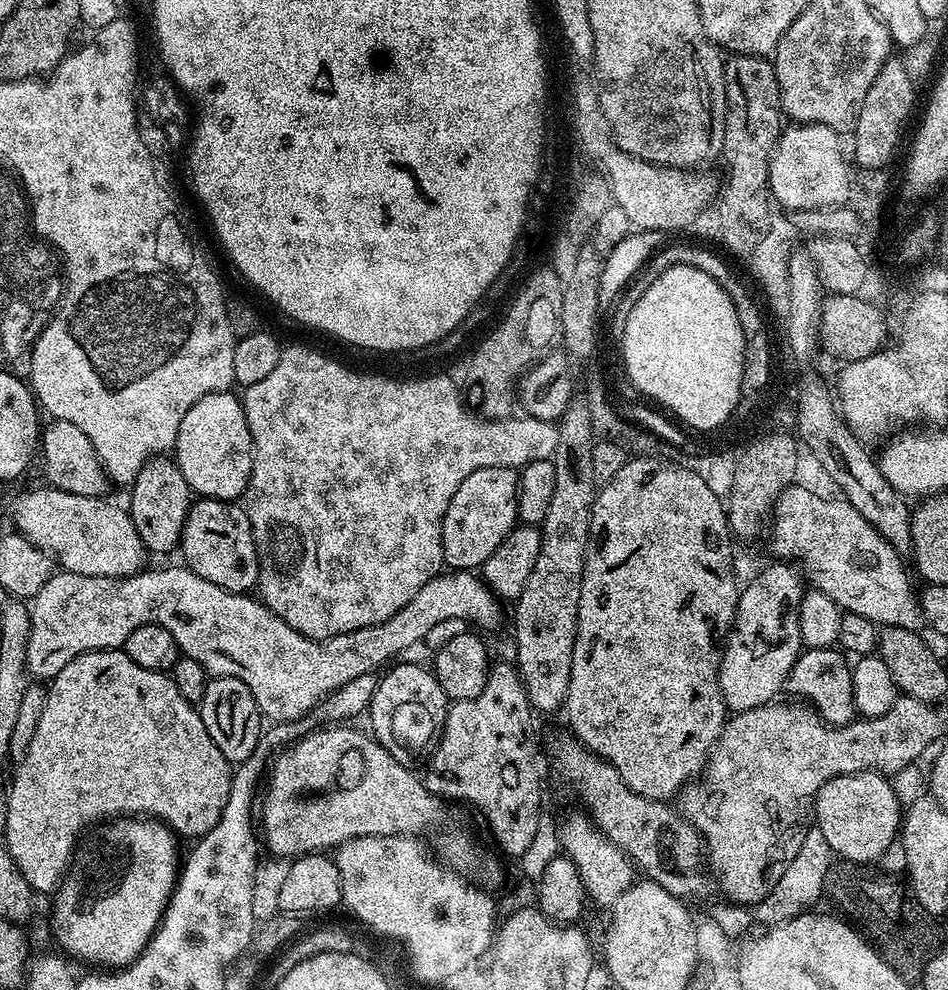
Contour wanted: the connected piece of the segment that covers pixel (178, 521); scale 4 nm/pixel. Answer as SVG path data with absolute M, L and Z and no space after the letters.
M167 455L153 456L142 466L138 478L130 485L132 501L126 504L134 522L134 530L138 530L138 538L142 538L145 549L152 552L168 552L180 543L180 535L184 523L194 503L191 486L182 478L182 470L175 459Z

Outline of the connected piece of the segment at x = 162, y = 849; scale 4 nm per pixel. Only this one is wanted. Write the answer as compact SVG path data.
M116 818L105 828L108 828L105 832L97 834L92 848L79 853L80 869L77 872L76 869L69 871L56 889L56 905L52 908L52 932L69 957L92 964L88 966L107 966L115 970L133 964L160 925L178 879L178 840L168 825L161 824L155 818Z

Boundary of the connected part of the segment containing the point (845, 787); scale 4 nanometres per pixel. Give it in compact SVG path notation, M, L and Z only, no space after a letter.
M858 772L827 780L813 801L814 824L831 853L856 864L872 864L899 835L902 805L891 781L879 772Z

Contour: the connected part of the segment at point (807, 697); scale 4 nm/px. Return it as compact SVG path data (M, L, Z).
M839 647L809 648L801 651L800 657L788 675L786 685L789 697L799 698L815 708L818 715L832 725L833 728L843 724L851 724L858 713L854 702L854 682L852 681L853 665L848 664L849 657Z

